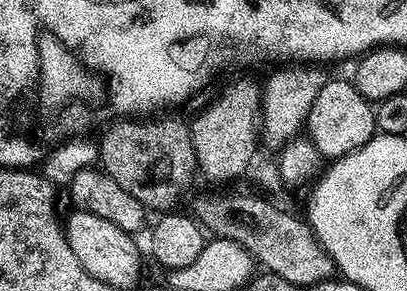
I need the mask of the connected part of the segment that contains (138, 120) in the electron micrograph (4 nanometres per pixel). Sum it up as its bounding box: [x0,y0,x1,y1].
[97,117,198,213]

